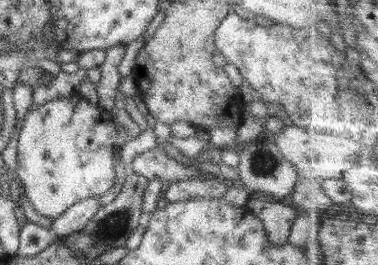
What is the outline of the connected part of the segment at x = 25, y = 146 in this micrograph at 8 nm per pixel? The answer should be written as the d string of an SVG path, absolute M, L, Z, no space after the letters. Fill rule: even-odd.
M78 93L31 105L17 142L17 171L26 197L36 212L55 220L69 207L86 199L101 197L115 185L115 161L125 144L125 128L113 122L109 112L89 103Z

